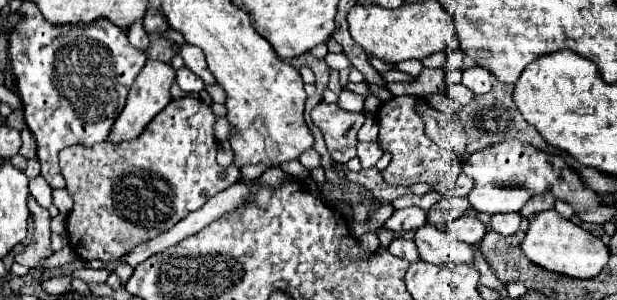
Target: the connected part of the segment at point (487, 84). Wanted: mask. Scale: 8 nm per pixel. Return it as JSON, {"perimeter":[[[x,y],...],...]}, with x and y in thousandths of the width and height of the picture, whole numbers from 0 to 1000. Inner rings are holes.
{"perimeter":[[[780,220],[750,233],[750,287],[767,300],[770,313],[789,313],[796,293],[796,247]]]}

